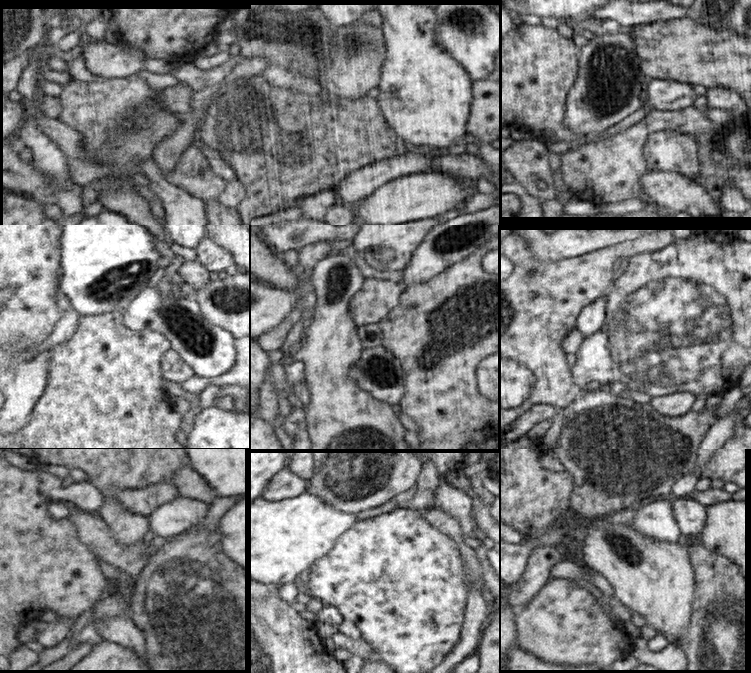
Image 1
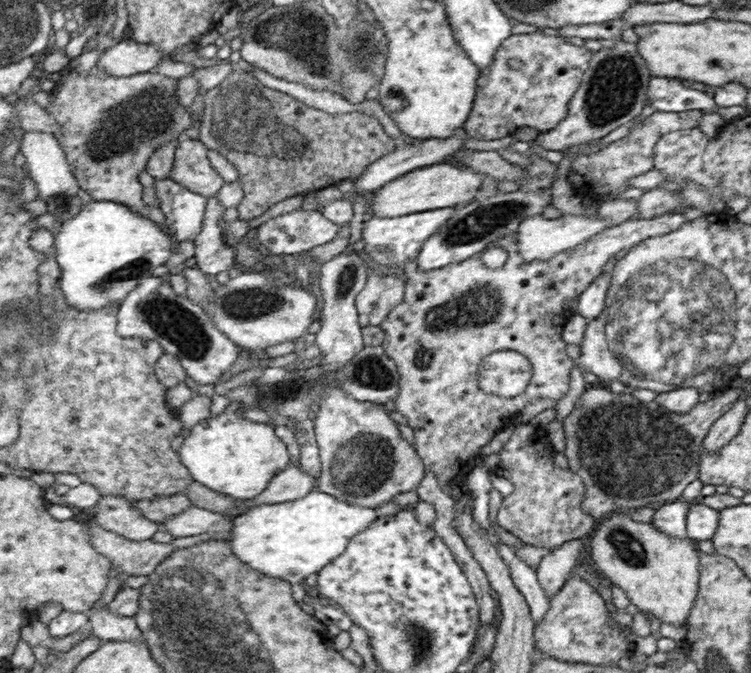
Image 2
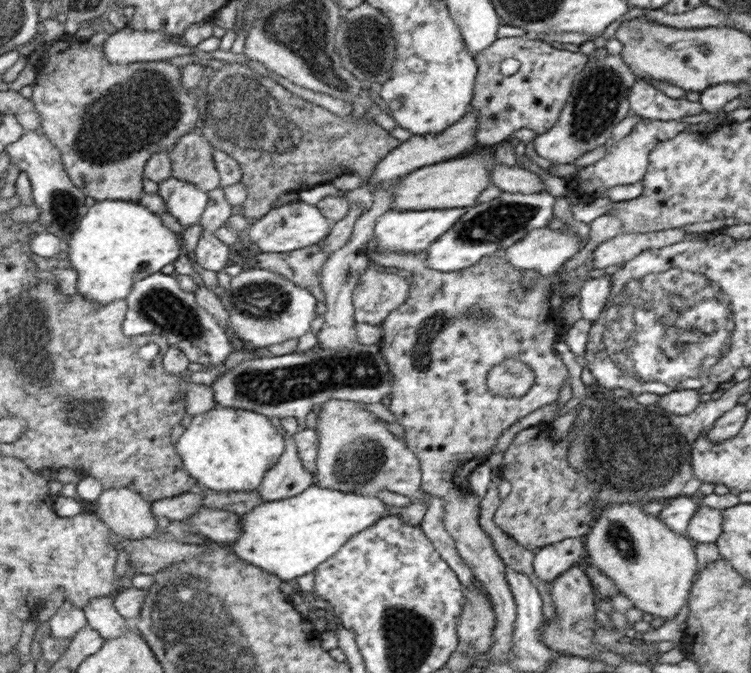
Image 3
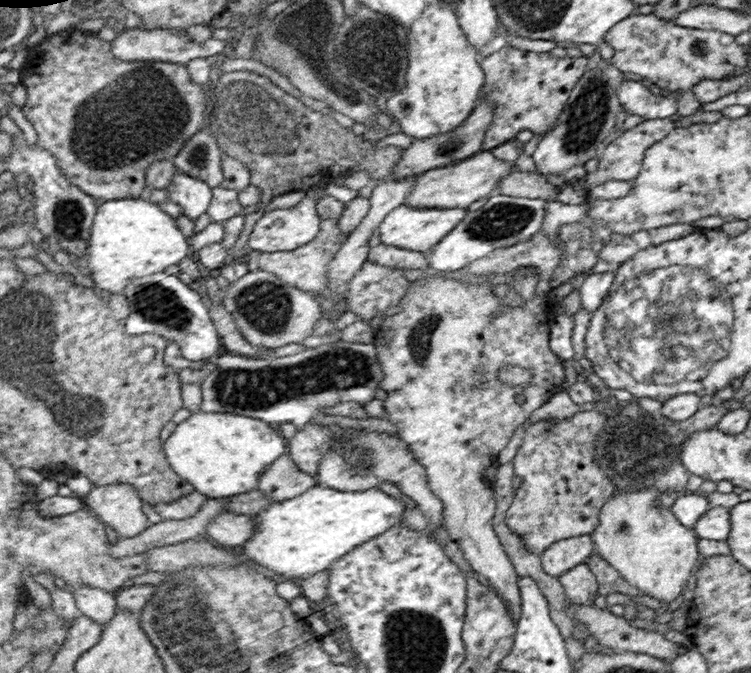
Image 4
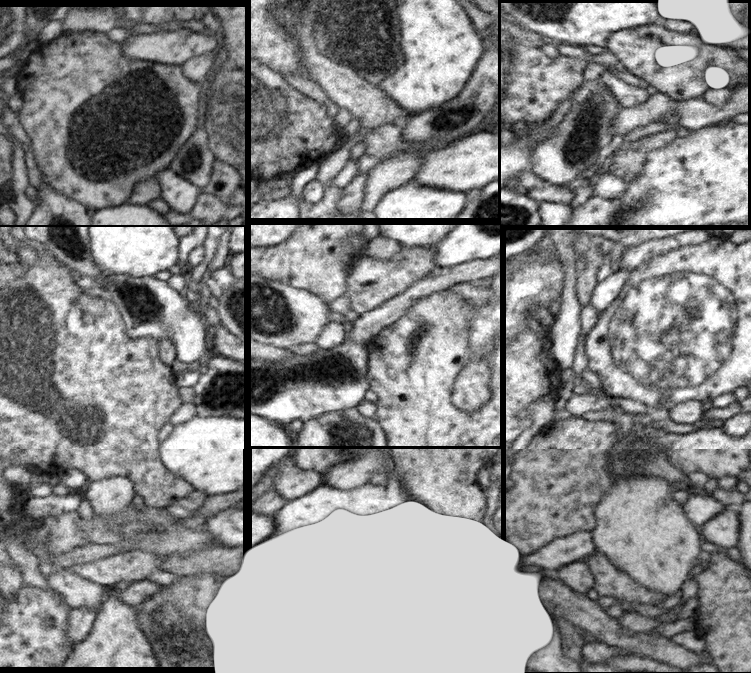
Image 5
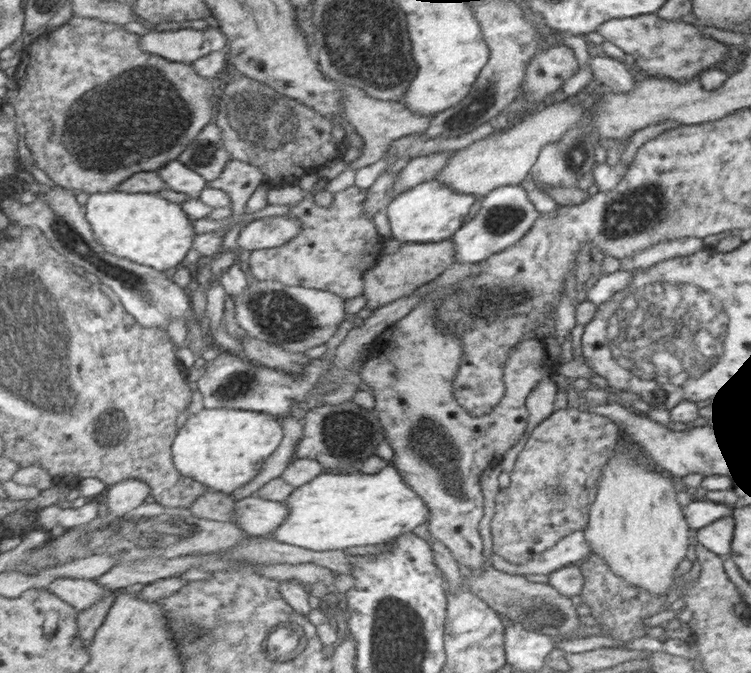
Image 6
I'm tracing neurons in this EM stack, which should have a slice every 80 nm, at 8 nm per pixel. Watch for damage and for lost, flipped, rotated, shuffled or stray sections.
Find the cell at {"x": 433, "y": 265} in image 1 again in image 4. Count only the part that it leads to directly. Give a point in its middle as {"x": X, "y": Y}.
{"x": 503, "y": 221}

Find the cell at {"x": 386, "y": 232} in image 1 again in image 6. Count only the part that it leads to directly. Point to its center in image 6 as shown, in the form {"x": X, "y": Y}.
{"x": 429, "y": 213}

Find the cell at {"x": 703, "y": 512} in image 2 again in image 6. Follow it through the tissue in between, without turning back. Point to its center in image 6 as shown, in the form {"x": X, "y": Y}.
{"x": 717, "y": 538}

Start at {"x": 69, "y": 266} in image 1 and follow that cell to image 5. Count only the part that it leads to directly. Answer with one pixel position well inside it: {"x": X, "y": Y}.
{"x": 131, "y": 237}

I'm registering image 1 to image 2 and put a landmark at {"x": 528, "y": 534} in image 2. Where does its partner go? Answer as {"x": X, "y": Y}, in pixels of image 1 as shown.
{"x": 516, "y": 528}

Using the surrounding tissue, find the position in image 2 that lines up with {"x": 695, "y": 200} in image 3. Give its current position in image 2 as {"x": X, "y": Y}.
{"x": 702, "y": 188}

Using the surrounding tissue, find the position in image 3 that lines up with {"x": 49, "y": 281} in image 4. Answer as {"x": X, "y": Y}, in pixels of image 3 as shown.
{"x": 44, "y": 282}

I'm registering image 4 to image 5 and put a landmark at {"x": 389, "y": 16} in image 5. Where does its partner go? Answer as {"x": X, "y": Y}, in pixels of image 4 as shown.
{"x": 400, "y": 43}

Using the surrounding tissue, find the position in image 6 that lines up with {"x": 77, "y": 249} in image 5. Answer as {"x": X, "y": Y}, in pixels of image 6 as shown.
{"x": 73, "y": 237}

